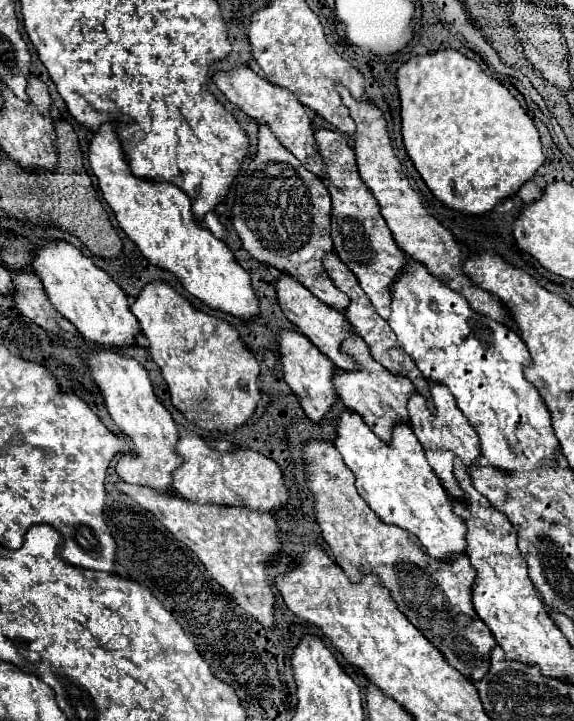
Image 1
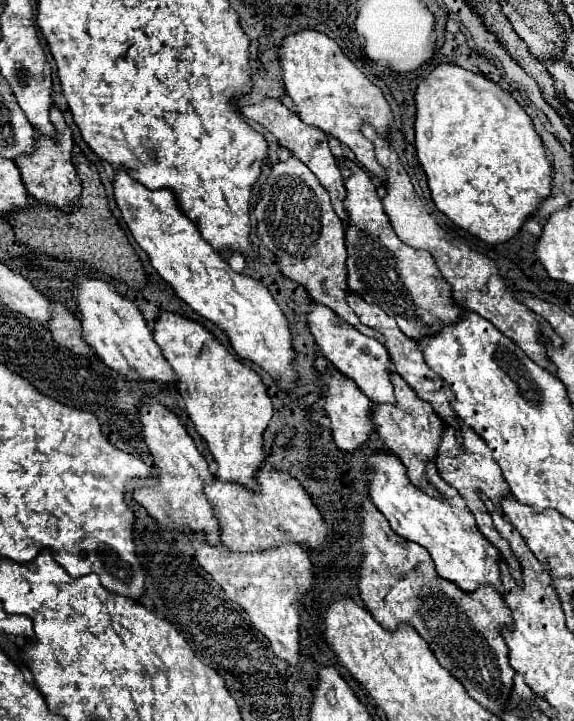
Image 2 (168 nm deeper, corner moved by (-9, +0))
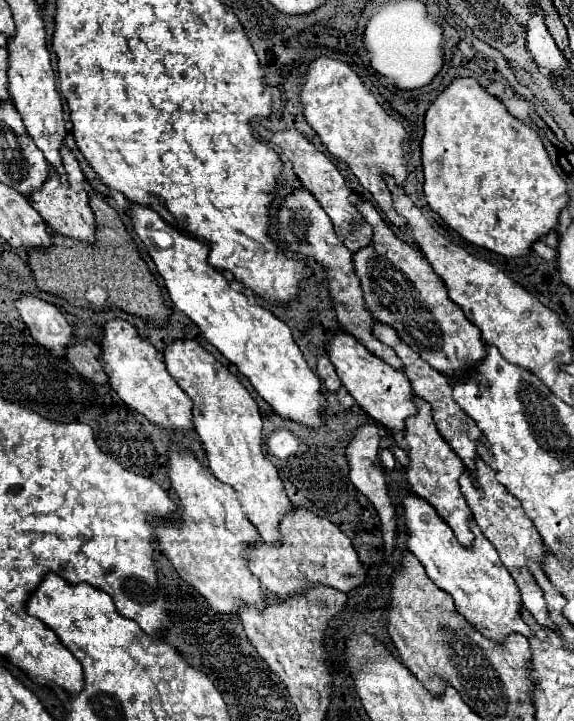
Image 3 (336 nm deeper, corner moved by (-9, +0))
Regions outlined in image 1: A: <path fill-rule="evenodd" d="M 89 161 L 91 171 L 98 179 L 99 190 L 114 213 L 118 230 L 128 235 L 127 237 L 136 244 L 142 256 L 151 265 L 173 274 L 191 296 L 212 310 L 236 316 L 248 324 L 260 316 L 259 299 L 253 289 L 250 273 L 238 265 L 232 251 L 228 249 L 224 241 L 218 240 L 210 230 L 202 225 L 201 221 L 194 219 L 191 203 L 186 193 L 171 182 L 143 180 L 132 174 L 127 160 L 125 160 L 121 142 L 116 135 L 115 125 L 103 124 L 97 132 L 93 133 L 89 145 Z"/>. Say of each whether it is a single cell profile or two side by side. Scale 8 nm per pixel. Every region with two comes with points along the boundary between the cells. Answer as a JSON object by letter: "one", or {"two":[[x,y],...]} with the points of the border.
{"A":"one"}

